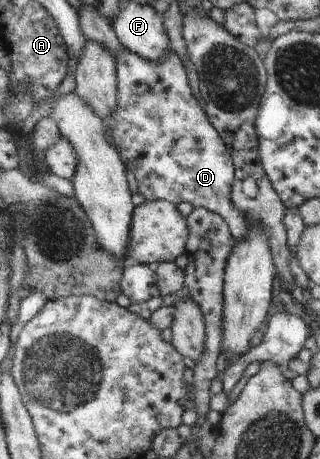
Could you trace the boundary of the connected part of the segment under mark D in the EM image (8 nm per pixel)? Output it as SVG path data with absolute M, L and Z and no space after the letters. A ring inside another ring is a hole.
M127 48L117 52L115 58L119 108L106 126L121 158L135 176L139 192L149 202L189 202L193 207L213 210L229 222L237 240L245 240L250 226L232 201L233 159L193 95L183 60L169 50L161 62L151 62Z

